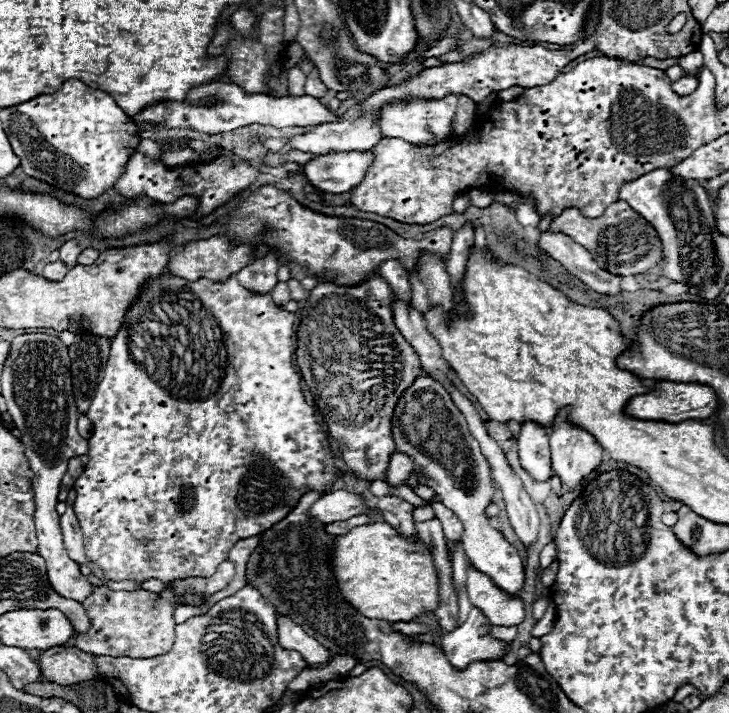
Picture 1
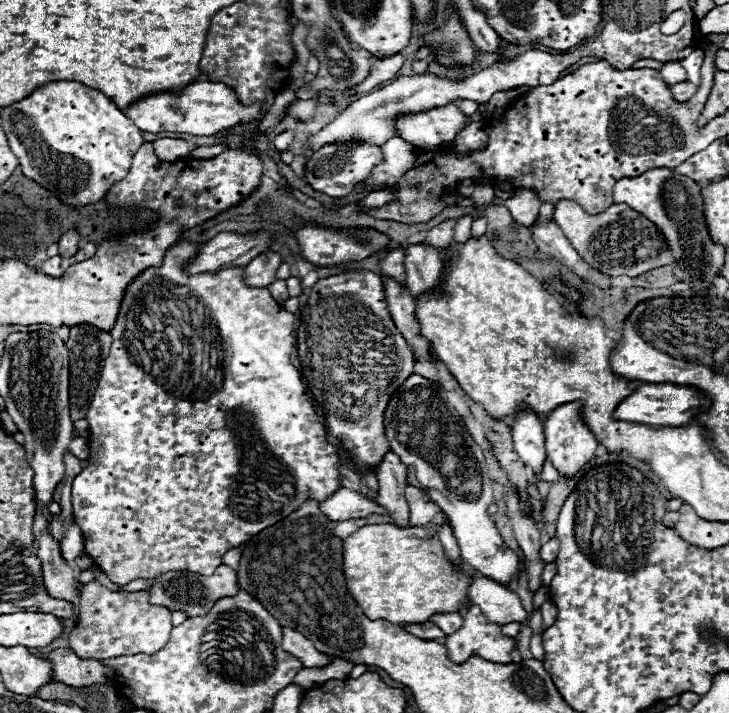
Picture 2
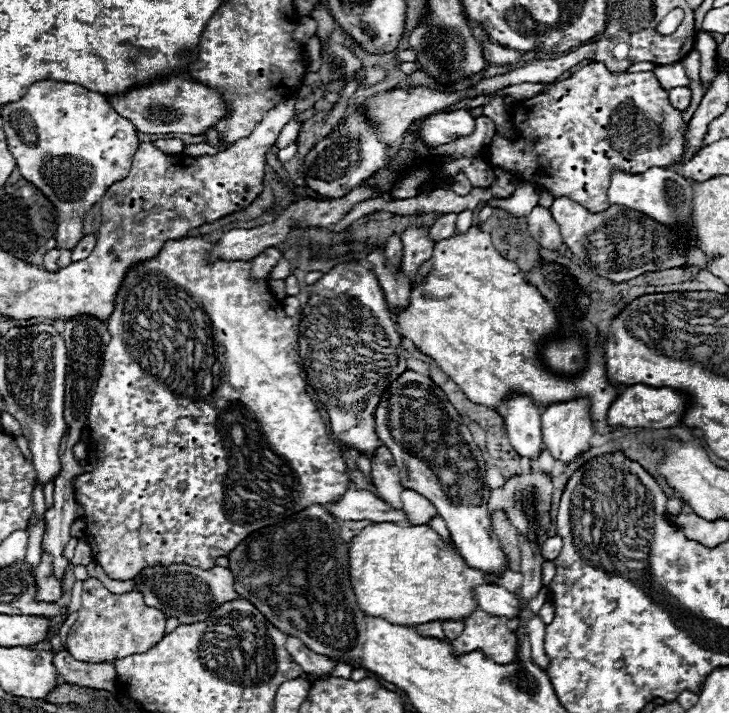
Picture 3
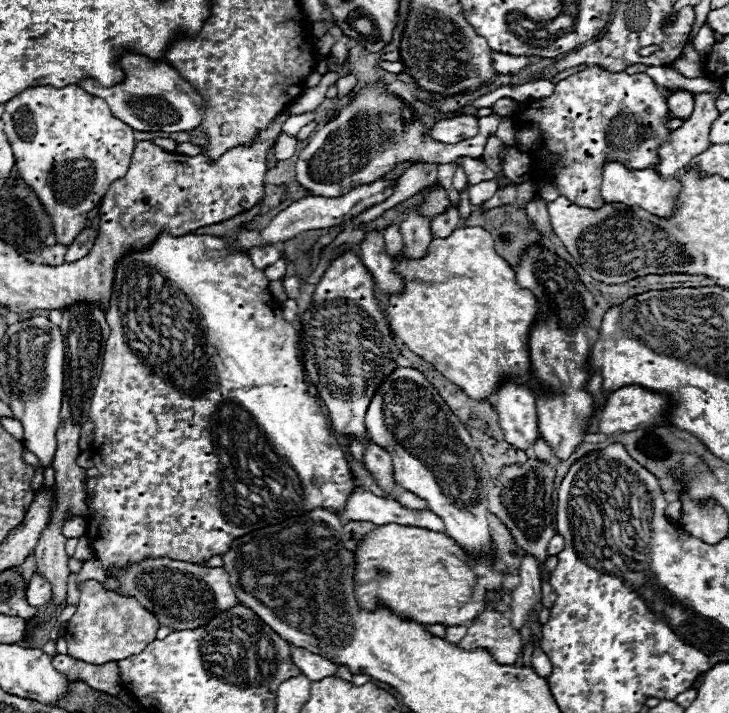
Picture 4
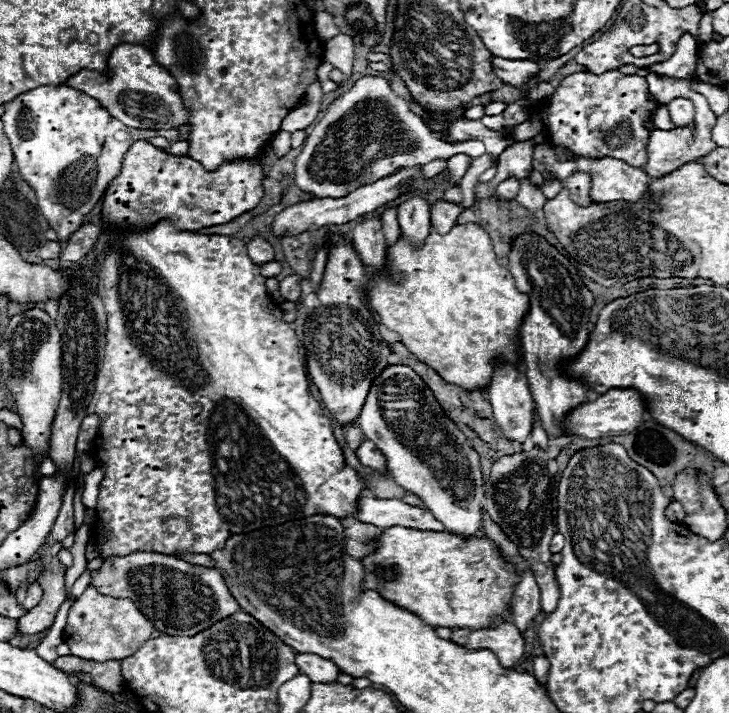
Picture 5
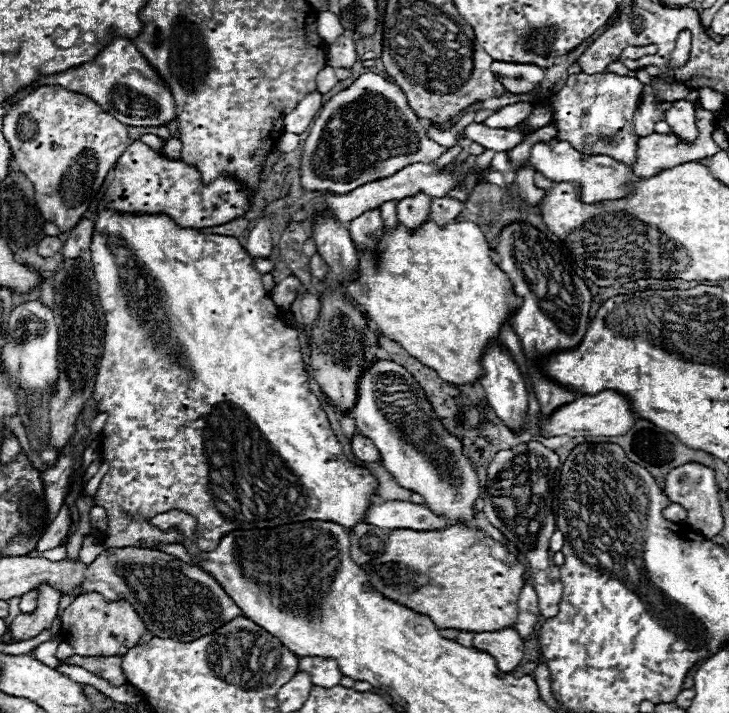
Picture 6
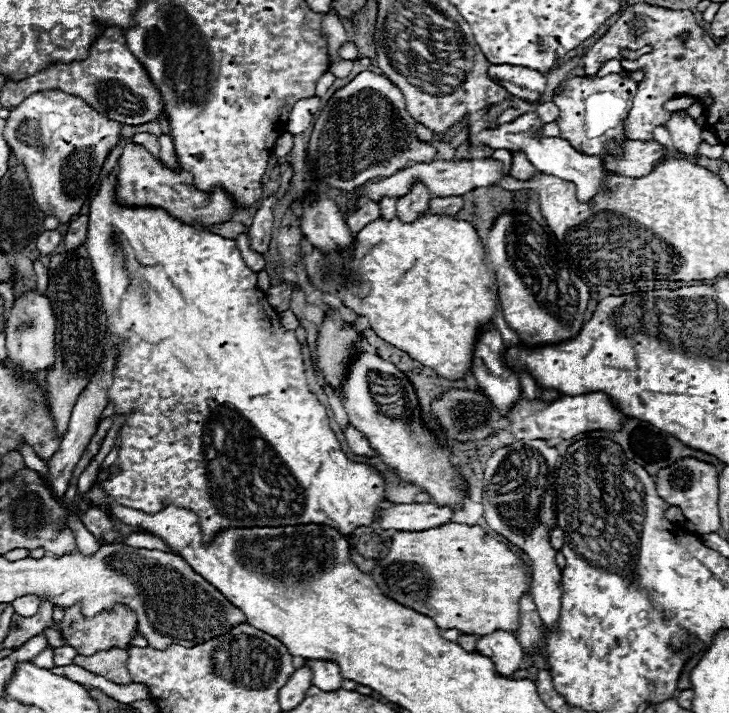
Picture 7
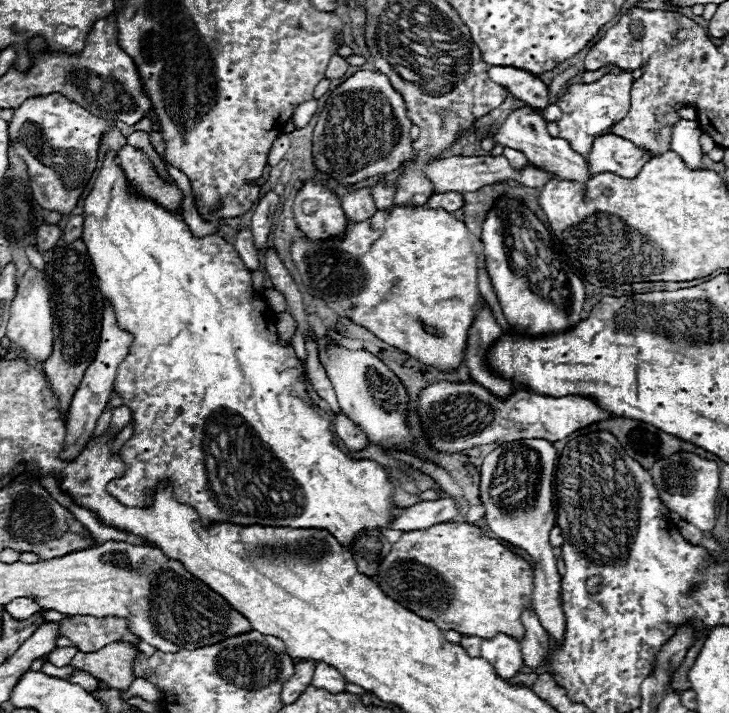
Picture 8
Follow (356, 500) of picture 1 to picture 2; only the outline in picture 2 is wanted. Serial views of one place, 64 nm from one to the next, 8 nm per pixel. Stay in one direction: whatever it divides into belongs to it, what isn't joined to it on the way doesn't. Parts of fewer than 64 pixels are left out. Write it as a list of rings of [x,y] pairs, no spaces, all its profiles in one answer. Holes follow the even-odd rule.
[[[340,488],[334,496],[320,502],[320,510],[334,522],[360,518],[360,516],[372,516],[372,514],[390,518],[390,512],[384,506],[380,506],[374,498],[368,498],[366,494],[354,492],[350,488]]]

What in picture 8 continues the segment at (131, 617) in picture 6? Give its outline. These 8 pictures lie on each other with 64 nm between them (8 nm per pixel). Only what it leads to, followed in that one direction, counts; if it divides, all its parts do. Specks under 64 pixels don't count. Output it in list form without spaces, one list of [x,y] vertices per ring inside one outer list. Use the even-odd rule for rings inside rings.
[[[68,616],[60,630],[62,636],[72,640],[80,652],[96,652],[110,642],[120,642],[128,624],[124,618],[114,616]]]

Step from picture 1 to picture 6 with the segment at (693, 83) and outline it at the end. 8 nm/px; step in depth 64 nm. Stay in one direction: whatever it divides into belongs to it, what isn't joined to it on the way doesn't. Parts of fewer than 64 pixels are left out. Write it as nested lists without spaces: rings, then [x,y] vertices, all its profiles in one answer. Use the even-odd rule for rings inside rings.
[[[678,100],[674,108],[666,110],[666,122],[670,130],[676,132],[680,140],[684,140],[684,144],[692,144],[692,140],[696,140],[698,128],[694,122],[694,104]]]

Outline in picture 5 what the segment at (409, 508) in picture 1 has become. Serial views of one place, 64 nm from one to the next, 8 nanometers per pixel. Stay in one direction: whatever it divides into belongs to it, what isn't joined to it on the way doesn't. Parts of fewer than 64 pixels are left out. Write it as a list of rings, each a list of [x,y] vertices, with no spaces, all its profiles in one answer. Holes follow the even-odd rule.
[[[362,440],[362,444],[358,446],[356,450],[356,456],[358,460],[364,464],[364,466],[370,466],[378,472],[386,472],[386,460],[384,460],[384,454],[376,448],[376,444],[372,444],[370,440]]]

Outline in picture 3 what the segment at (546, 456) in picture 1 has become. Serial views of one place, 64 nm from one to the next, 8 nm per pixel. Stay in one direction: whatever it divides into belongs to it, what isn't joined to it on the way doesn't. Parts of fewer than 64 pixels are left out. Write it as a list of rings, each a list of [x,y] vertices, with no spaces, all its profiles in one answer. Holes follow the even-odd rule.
[[[510,394],[504,398],[500,406],[500,416],[504,420],[506,436],[512,448],[526,458],[532,458],[542,448],[542,432],[540,432],[540,408],[532,402],[530,396]]]

